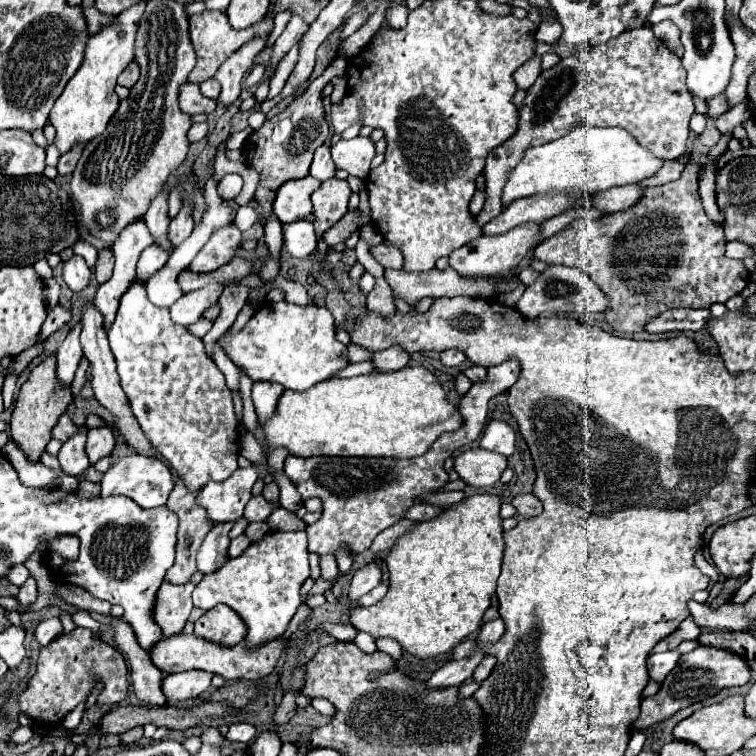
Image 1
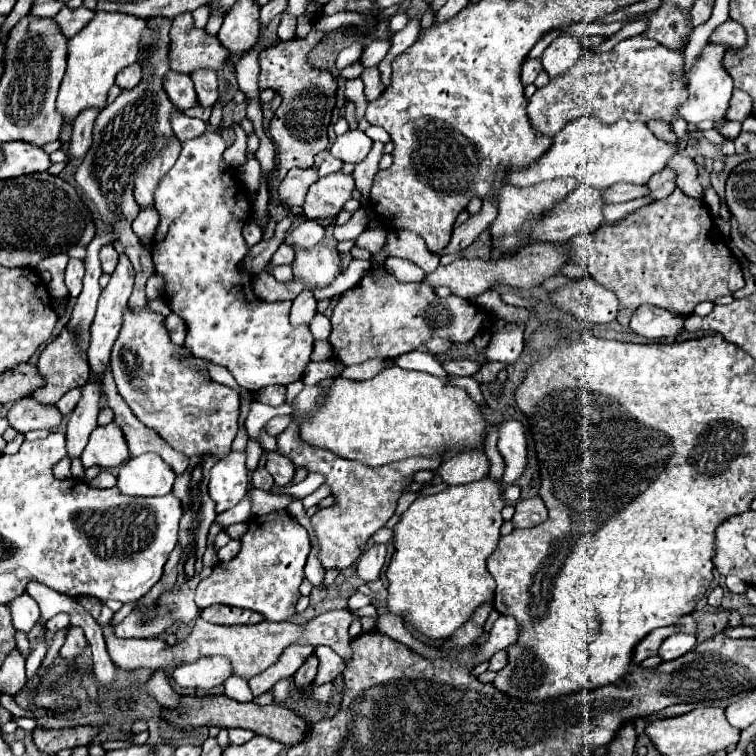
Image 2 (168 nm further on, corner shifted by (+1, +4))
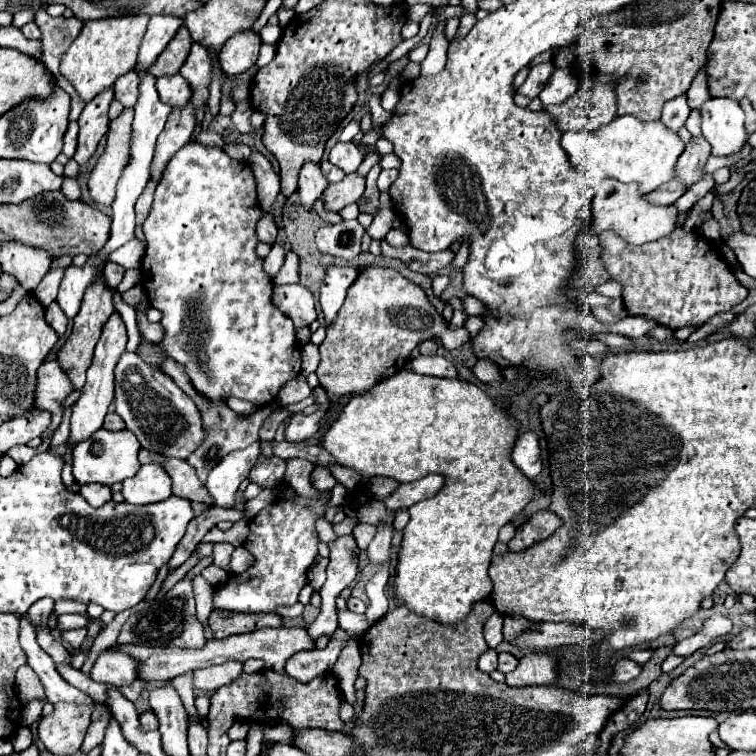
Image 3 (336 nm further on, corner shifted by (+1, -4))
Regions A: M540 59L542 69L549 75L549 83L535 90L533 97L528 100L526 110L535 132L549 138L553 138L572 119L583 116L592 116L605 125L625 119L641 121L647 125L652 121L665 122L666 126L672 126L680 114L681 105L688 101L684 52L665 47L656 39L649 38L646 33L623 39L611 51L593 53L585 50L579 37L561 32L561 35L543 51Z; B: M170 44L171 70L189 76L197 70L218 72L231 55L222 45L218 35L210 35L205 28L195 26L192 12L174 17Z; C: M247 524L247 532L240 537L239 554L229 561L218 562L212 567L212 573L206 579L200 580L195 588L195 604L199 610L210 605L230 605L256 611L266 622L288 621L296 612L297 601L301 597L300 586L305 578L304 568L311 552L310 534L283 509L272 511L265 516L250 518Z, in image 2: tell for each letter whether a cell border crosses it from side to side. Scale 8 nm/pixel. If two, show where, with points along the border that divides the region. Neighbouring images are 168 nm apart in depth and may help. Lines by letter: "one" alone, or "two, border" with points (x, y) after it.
A: two, border (585, 50), (570, 67), (550, 78)
B: one
C: one

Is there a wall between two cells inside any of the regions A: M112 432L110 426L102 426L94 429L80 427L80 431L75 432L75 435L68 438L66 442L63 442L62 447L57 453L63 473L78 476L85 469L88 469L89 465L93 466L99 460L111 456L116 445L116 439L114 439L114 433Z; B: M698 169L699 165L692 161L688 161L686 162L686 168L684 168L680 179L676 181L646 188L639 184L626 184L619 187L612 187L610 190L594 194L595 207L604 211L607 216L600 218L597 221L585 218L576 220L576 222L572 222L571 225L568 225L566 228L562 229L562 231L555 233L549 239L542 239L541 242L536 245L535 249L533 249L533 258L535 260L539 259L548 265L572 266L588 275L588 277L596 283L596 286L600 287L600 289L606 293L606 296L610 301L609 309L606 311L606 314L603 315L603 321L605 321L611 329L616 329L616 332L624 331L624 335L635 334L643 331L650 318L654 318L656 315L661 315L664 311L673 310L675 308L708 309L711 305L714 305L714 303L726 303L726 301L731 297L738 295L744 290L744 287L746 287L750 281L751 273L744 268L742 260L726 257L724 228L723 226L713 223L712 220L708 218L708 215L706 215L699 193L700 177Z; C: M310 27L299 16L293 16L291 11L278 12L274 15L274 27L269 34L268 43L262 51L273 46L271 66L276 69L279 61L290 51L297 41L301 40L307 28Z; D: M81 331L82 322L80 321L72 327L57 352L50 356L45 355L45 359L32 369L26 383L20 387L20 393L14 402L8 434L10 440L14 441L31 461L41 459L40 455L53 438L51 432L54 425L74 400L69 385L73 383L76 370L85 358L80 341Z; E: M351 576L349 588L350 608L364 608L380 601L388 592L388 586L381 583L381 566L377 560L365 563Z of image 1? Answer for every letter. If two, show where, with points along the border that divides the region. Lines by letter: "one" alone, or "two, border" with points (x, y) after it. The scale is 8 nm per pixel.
A: two, border (87, 429), (84, 451), (90, 464)
B: two, border (645, 188), (641, 198), (634, 206), (607, 214)
C: two, border (292, 15), (283, 31), (275, 39), (273, 45)
D: two, border (55, 354), (55, 373), (58, 382), (68, 386)
E: two, border (381, 583), (363, 594), (355, 602), (358, 606)

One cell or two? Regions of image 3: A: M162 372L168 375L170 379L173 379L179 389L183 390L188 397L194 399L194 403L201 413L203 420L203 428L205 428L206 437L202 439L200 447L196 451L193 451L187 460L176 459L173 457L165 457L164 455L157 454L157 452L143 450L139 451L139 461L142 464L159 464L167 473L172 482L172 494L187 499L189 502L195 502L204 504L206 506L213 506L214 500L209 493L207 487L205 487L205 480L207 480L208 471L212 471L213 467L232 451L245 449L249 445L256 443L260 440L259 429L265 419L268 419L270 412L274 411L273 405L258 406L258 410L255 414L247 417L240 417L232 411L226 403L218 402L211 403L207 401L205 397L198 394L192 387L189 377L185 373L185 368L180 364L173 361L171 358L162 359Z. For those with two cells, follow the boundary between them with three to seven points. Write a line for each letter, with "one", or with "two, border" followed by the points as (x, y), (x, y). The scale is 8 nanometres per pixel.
A: two, border (186, 461), (195, 469), (196, 476), (203, 482)

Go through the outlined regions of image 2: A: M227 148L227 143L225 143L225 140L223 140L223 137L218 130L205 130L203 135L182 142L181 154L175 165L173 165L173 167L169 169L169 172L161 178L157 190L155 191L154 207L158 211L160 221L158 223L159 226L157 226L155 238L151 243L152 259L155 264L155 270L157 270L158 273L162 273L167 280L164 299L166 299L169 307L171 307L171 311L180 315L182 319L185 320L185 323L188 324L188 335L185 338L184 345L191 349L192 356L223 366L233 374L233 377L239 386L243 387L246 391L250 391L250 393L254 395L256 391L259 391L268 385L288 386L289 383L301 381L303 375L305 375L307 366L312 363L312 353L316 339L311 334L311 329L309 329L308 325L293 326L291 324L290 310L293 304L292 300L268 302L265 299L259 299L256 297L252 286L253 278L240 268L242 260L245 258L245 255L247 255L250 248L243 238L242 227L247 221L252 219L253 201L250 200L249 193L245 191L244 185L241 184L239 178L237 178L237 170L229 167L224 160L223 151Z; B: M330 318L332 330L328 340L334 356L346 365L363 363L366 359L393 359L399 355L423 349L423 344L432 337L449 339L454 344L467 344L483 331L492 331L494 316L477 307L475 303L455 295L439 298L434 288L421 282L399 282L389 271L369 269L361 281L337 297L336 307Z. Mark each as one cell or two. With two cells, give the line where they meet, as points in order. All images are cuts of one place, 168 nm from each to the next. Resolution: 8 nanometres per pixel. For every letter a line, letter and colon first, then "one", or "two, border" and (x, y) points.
A: one
B: one

